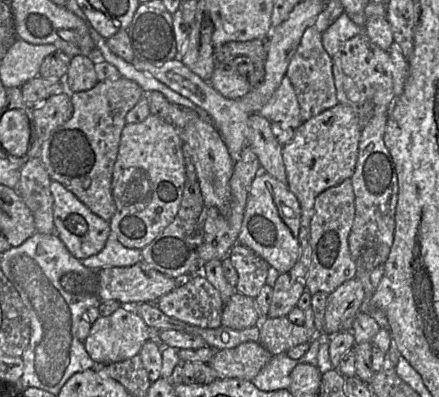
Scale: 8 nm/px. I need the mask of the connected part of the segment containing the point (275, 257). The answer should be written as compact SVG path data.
M261 171L251 184L237 243L252 249L280 273L287 273L300 256L301 215L300 202L287 184Z

